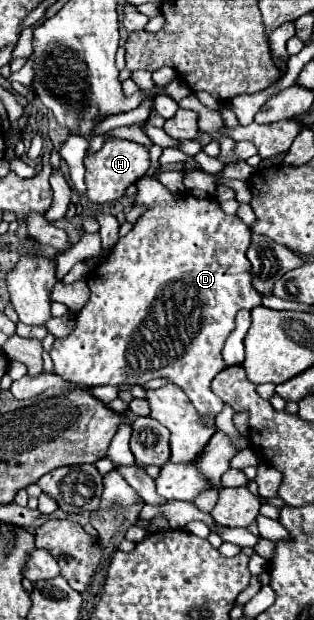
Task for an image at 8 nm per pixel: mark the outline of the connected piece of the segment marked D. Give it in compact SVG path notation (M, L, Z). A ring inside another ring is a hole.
M153 177L139 179L137 189L139 189L137 205L149 205L149 209L137 219L135 227L125 237L121 237L117 241L117 245L111 249L111 253L97 263L95 271L85 275L85 281L89 283L91 297L89 297L89 303L85 303L85 307L81 311L77 311L73 331L67 337L55 339L55 343L51 347L51 353L49 353L51 359L53 359L53 373L63 377L67 383L71 383L71 387L79 387L79 389L91 389L91 387L97 387L97 385L117 385L117 387L119 385L143 385L151 379L165 377L165 379L169 379L169 383L181 387L189 395L191 403L197 407L197 411L201 415L215 417L223 409L223 401L211 391L211 381L217 373L221 373L227 367L223 357L221 357L221 349L225 345L225 339L235 329L235 315L237 315L239 309L253 309L253 307L261 305L261 295L253 287L251 263L245 255L249 245L251 245L251 231L237 215L225 215L215 197L197 199L193 195L173 195L169 189L165 189Z

